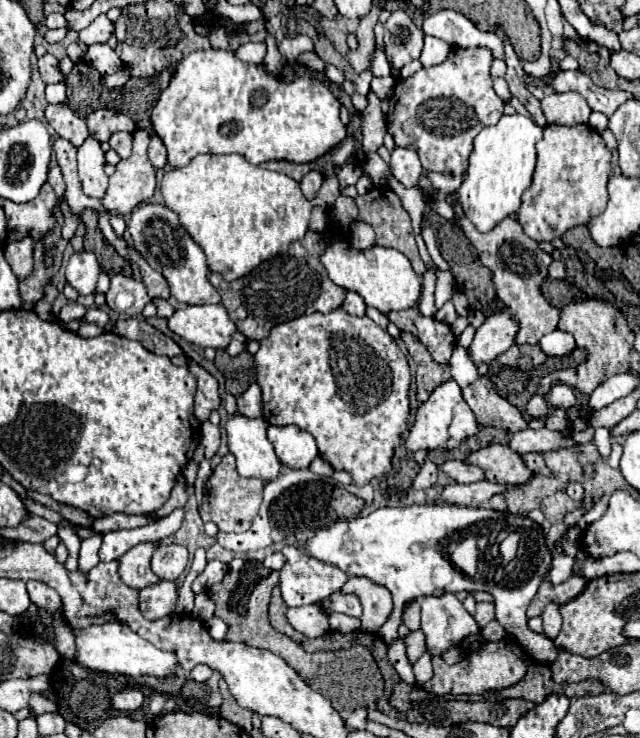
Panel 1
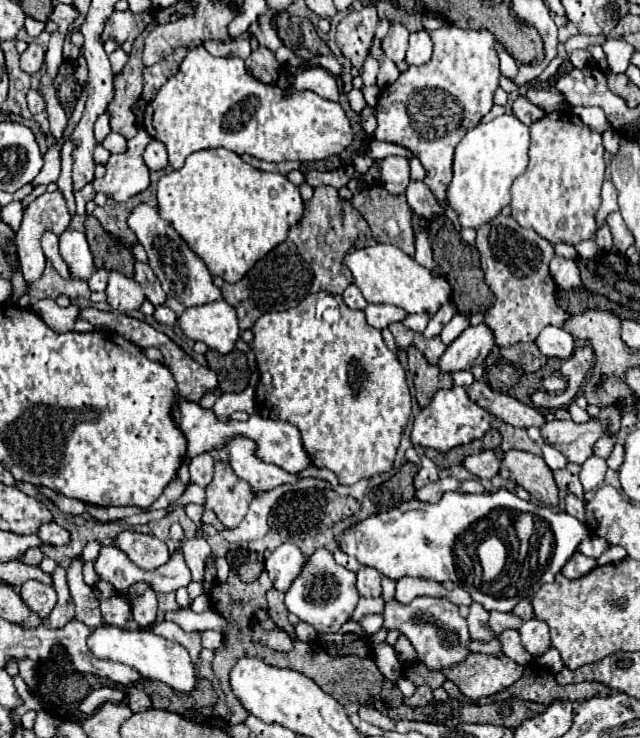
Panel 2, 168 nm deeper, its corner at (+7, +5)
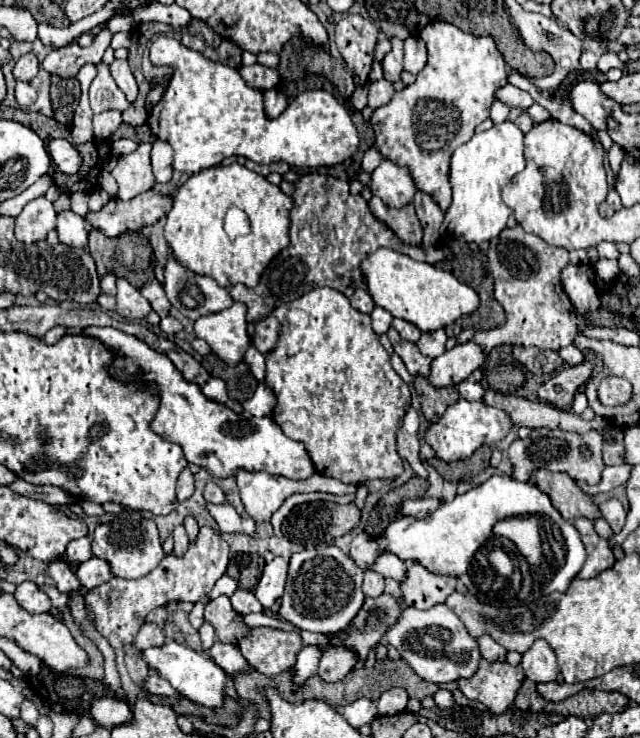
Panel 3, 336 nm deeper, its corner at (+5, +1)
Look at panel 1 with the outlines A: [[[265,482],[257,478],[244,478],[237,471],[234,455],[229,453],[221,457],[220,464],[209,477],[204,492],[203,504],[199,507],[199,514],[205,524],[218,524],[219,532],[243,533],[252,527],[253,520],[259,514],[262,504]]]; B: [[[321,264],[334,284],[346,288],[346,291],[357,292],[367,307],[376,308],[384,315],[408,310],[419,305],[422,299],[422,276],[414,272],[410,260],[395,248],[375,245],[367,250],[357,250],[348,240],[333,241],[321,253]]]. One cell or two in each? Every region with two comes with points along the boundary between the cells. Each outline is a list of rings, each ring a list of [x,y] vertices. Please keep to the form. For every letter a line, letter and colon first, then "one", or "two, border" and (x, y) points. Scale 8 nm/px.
A: one
B: one

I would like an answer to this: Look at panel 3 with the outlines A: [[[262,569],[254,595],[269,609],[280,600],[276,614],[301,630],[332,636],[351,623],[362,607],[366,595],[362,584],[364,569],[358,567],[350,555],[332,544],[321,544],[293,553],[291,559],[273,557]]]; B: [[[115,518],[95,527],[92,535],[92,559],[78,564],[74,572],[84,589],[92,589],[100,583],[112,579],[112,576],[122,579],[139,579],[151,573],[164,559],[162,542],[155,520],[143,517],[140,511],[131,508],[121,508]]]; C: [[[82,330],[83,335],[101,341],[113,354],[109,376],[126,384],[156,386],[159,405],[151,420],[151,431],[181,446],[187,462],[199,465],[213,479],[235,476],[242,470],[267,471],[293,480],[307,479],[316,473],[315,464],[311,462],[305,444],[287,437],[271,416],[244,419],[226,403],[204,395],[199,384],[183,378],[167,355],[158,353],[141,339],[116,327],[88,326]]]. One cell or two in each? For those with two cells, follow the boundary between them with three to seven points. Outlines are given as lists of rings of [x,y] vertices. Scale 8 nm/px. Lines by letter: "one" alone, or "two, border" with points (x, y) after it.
A: two, border (287, 560), (287, 574), (280, 599)
B: two, border (93, 556), (101, 558), (107, 563), (111, 576)
C: one

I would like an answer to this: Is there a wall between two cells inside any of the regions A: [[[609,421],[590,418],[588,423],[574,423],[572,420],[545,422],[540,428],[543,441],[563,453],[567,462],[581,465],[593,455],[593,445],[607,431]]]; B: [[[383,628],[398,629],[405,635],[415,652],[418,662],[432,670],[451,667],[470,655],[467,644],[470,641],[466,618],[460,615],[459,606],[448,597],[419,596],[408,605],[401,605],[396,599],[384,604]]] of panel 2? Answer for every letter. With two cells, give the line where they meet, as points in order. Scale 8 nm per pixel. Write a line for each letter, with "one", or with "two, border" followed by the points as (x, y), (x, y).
A: one
B: one

